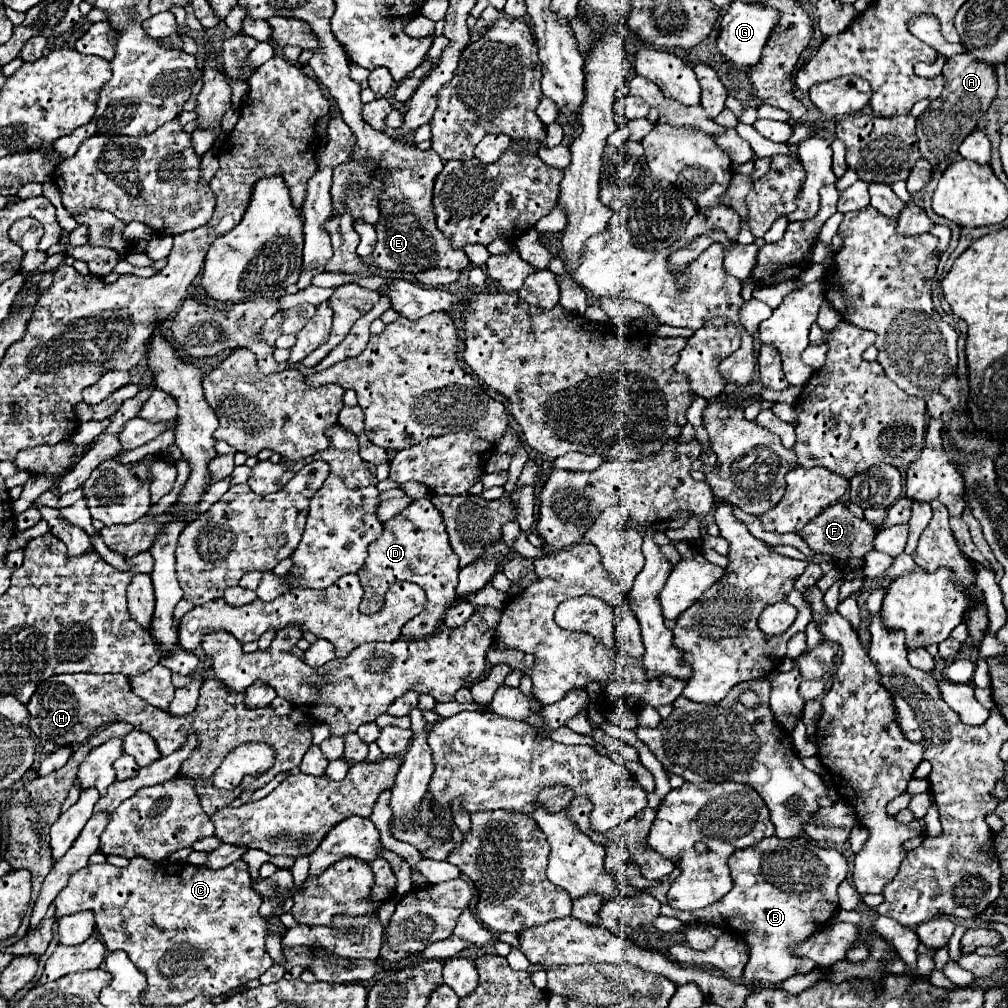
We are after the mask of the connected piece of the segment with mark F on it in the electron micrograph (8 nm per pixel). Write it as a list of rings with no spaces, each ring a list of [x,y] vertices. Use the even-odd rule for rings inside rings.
[[[832,504],[830,508],[822,510],[806,528],[800,532],[804,542],[814,550],[814,552],[826,552],[832,554],[838,562],[836,566],[842,572],[852,572],[864,564],[864,554],[872,550],[872,540],[876,534],[876,526],[870,524],[868,520],[858,520],[854,518],[844,504]]]

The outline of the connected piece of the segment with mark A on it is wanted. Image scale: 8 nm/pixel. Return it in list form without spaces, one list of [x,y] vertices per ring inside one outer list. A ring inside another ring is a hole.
[[[958,54],[948,58],[942,76],[946,80],[942,94],[924,110],[916,124],[920,154],[922,158],[930,160],[932,166],[940,166],[958,158],[958,146],[976,128],[978,120],[986,114],[998,90],[994,70],[984,62],[974,60],[970,54]]]

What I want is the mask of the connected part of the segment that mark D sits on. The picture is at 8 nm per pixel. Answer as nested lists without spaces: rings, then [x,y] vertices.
[[[428,498],[414,500],[406,510],[402,510],[392,520],[384,522],[384,532],[378,540],[368,546],[368,558],[360,568],[360,584],[364,588],[364,602],[360,602],[362,614],[376,614],[382,610],[384,594],[396,580],[406,580],[422,586],[428,596],[428,606],[404,626],[404,638],[426,638],[436,634],[446,610],[456,602],[458,584],[458,556],[452,552],[442,514]]]

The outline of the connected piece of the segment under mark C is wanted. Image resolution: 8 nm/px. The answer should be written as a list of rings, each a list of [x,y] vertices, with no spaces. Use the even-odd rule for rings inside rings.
[[[142,856],[132,858],[126,868],[116,868],[106,862],[94,864],[76,872],[68,886],[56,896],[54,904],[58,918],[80,910],[94,910],[96,928],[106,948],[128,952],[136,968],[146,974],[148,988],[142,994],[142,1004],[146,1006],[178,1006],[196,996],[220,996],[260,978],[274,964],[266,952],[268,932],[278,936],[286,932],[278,916],[262,918],[258,914],[262,896],[254,892],[250,866],[244,860],[236,860],[220,870],[170,860],[154,864]]]

